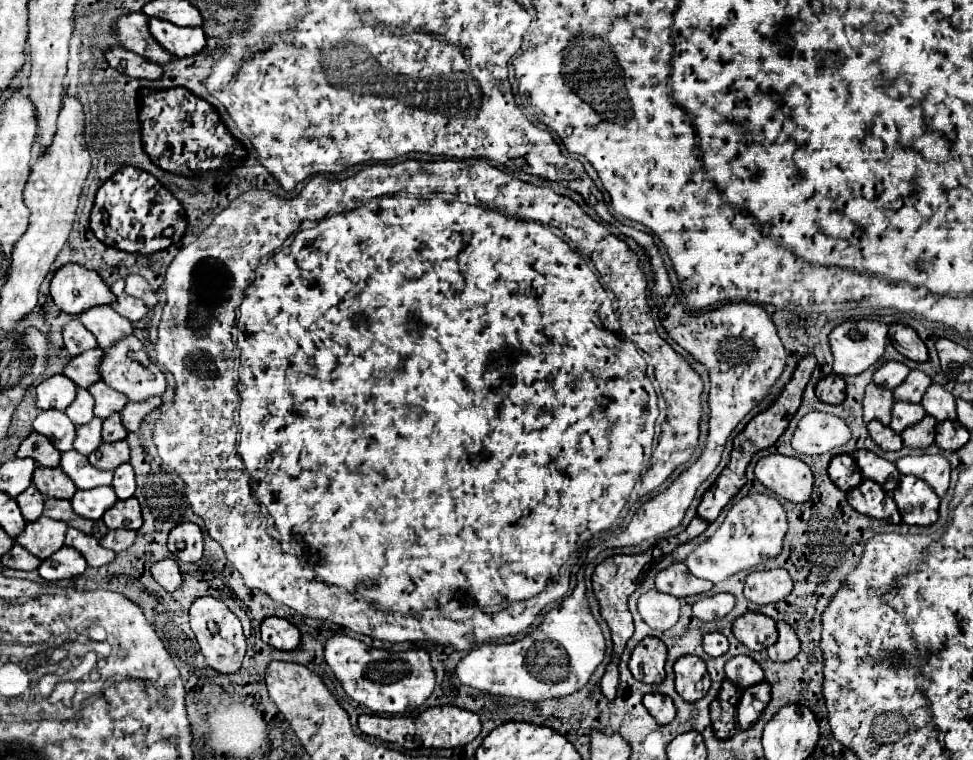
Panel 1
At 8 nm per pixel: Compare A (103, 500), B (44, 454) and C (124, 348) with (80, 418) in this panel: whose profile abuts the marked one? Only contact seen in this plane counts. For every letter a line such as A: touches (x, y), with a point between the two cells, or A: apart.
A: apart
B: apart
C: apart

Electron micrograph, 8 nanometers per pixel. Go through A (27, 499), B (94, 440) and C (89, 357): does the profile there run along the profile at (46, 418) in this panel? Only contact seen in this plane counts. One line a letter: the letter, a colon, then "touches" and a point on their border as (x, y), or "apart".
A: apart
B: touches (75, 437)
C: apart

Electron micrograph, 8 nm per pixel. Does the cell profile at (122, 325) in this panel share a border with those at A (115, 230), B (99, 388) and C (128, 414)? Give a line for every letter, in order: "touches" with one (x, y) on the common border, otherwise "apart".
A: apart
B: apart
C: apart

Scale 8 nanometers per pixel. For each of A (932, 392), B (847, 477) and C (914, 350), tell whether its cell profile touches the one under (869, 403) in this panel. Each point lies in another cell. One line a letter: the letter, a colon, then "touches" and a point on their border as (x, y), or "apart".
A: apart
B: apart
C: apart

